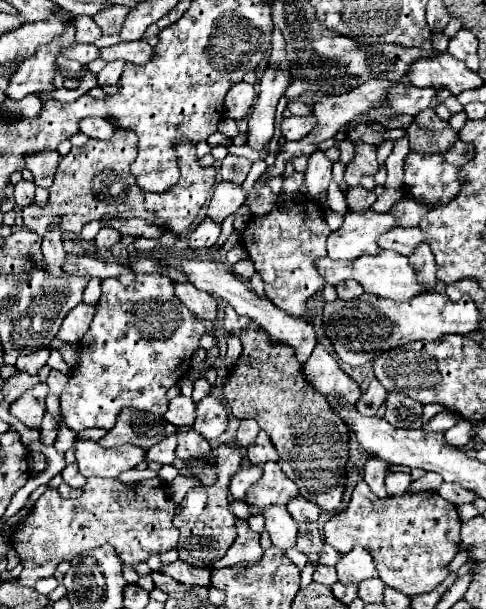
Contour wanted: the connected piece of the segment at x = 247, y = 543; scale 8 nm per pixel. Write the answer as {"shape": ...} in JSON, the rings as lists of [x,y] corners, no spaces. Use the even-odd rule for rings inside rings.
{"shape":[[[238,519],[236,521],[236,531],[238,531],[238,535],[236,535],[232,547],[228,549],[228,553],[214,563],[216,569],[218,567],[230,567],[230,565],[236,565],[236,563],[242,563],[242,561],[254,563],[262,557],[260,535],[248,527],[248,521]]]}

